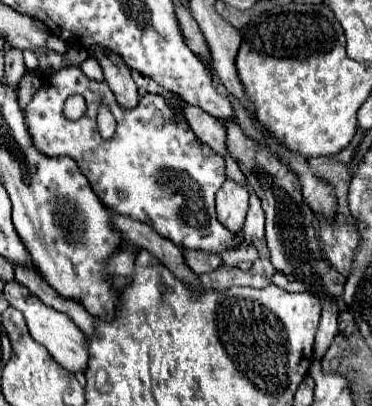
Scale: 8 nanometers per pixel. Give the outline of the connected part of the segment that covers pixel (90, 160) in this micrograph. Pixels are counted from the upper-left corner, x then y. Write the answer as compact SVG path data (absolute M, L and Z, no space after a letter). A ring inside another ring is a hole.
M63 67L57 73L49 73L43 77L39 91L33 95L31 103L25 107L25 121L33 145L47 157L67 155L77 161L81 173L89 179L91 189L97 193L101 203L121 215L129 215L153 227L161 237L173 241L181 249L203 249L211 253L219 253L227 247L239 245L237 235L231 235L223 225L219 225L215 215L215 193L225 181L225 163L223 157L211 151L211 147L199 143L191 133L187 121L183 117L173 115L169 105L161 95L145 95L133 109L125 109L117 103L111 87L103 81L91 81L79 67ZM71 95L83 95L87 101L87 111L79 121L69 121L63 115L63 103ZM105 101L117 119L117 129L111 139L103 139L97 129L97 105Z

